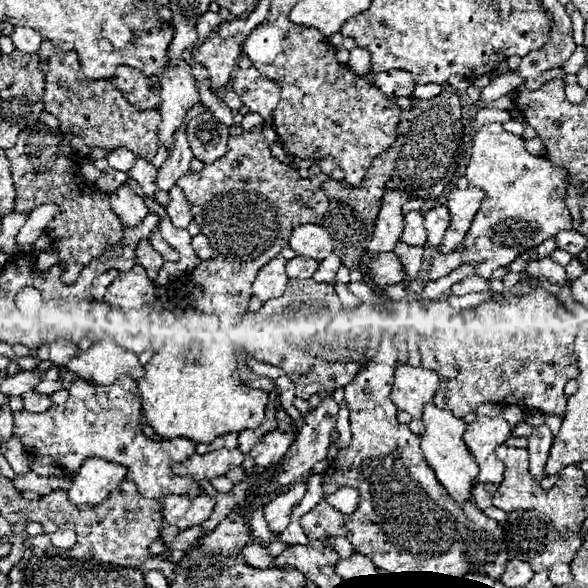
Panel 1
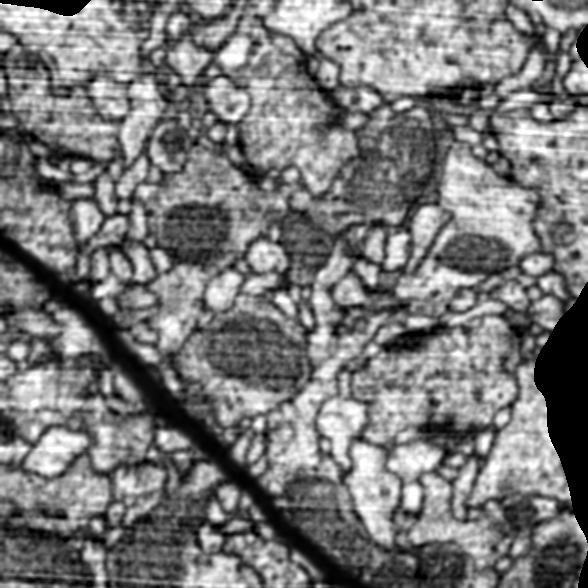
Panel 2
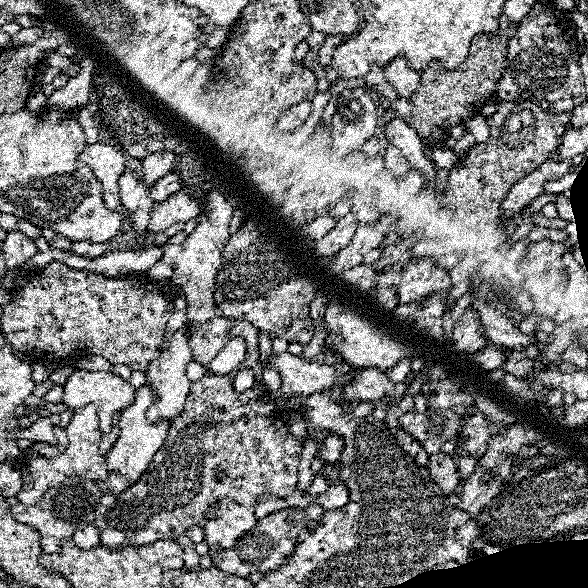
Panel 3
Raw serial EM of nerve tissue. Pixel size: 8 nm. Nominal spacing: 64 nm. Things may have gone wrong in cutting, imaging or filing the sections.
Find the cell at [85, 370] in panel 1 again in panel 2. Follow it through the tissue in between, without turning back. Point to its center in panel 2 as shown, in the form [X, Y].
[80, 335]

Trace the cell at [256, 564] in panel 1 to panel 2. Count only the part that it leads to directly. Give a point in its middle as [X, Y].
[211, 543]

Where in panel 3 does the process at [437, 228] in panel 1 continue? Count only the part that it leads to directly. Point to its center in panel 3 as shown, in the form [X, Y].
[135, 197]

